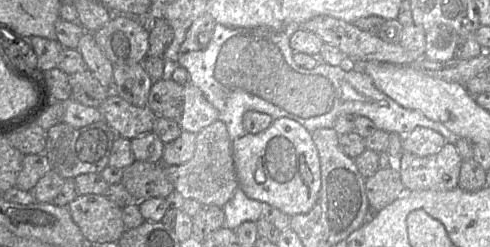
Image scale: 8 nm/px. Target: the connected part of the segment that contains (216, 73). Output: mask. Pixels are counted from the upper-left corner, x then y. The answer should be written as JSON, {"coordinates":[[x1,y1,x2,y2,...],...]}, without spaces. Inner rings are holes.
{"coordinates":[[219,23,214,25,207,46,200,50,181,54,177,64,185,68,191,84,204,94,208,102,219,112,220,121,226,125,231,140,242,137,246,131,243,127,243,115,248,111,268,114,271,118,289,118,301,124,310,133,320,128,333,128,334,122,341,114,368,117,377,129,397,132,405,135,417,126,427,127,440,133,447,143,456,144,459,138,443,124,427,118,418,110,408,109,380,91,373,80,359,67,344,71,341,67,331,66,319,61,312,69,299,67,293,61,290,47,291,30,274,31,263,27,228,28]]}

